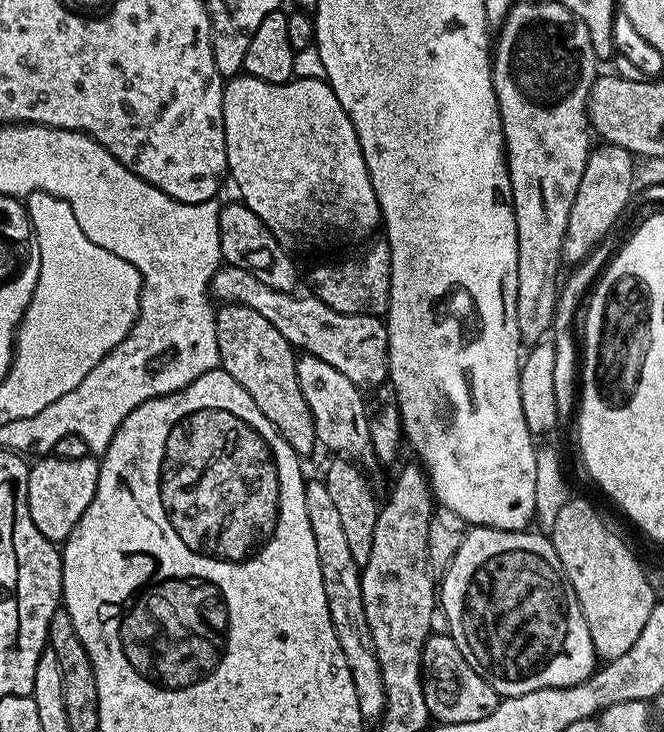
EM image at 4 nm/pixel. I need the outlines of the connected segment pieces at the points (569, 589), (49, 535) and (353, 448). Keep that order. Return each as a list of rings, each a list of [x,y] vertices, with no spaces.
[[[469,527],[462,538],[462,546],[458,546],[458,554],[454,554],[454,562],[450,562],[448,569],[442,573],[441,580],[444,581],[441,584],[439,581],[438,584],[438,604],[445,608],[446,621],[449,623],[447,635],[452,637],[452,640],[458,646],[458,650],[462,650],[466,662],[470,662],[470,666],[474,666],[474,670],[478,670],[478,674],[482,674],[482,678],[486,678],[486,682],[490,682],[490,686],[494,686],[494,690],[500,693],[501,697],[521,696],[543,688],[574,686],[578,682],[585,680],[587,676],[592,675],[598,667],[598,657],[594,650],[594,642],[590,638],[586,618],[578,606],[574,586],[554,550],[551,539],[539,531],[536,531],[537,533],[532,531],[507,532],[497,528]]]
[[[54,454],[45,455],[37,464],[28,469],[28,509],[34,526],[48,540],[63,542],[74,530],[74,526],[84,517],[94,494],[98,490],[100,460],[89,454],[82,458],[58,458]]]
[[[301,355],[296,362],[298,370],[298,386],[302,386],[302,394],[306,398],[306,406],[310,406],[310,414],[314,418],[314,430],[317,441],[332,451],[361,465],[369,466],[377,463],[372,451],[371,426],[369,413],[364,413],[364,400],[361,389],[356,387],[342,370],[334,370],[330,362],[322,362],[322,358]]]

